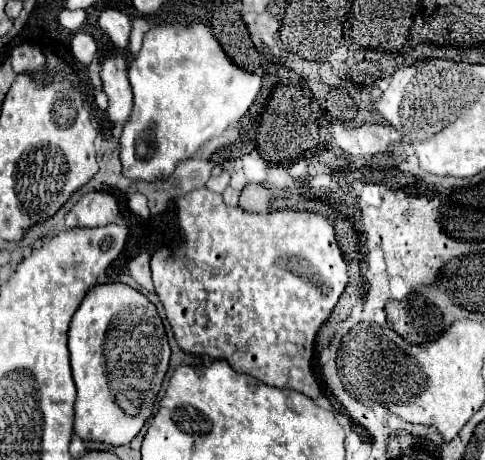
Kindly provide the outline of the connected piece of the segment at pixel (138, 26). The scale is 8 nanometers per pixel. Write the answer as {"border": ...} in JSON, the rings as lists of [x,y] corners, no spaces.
{"border":[[[136,18],[132,22],[132,32],[130,32],[130,54],[136,54],[140,48],[142,48],[142,40],[146,36],[146,32],[150,30],[152,26],[144,20],[144,18]]]}

